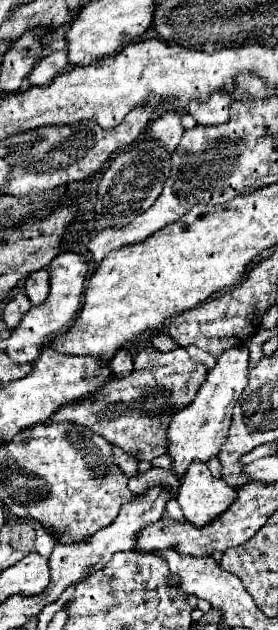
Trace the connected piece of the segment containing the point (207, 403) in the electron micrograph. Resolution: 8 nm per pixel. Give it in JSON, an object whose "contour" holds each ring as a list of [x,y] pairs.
{"contour":[[[245,343],[241,347],[231,347],[225,351],[225,355],[217,357],[215,367],[209,371],[205,383],[197,391],[193,403],[189,407],[177,411],[173,415],[173,421],[169,425],[169,455],[173,457],[173,473],[181,479],[191,465],[193,459],[199,459],[207,463],[213,455],[217,455],[219,447],[225,443],[229,425],[231,425],[231,413],[235,403],[239,401],[245,385],[249,381],[249,349]]]}

